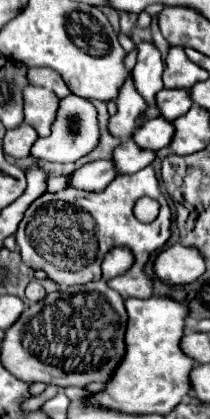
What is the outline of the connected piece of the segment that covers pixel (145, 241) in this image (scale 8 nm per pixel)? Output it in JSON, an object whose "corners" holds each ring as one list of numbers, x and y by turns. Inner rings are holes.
{"corners":[[146,166,136,174,116,176,102,192,82,192,76,188,66,188,56,194,46,192,30,204,16,230,16,242,24,262,34,270,44,270,48,278,60,286,78,286,100,280,104,256,112,248,128,248,134,252,134,266,126,274,108,280,108,286,120,292,124,300,152,296,152,280,144,274,144,264,150,252,158,250,168,238,170,206,160,192,152,166],[142,196,160,200,160,214,150,224,142,224,132,212,136,200]]}

